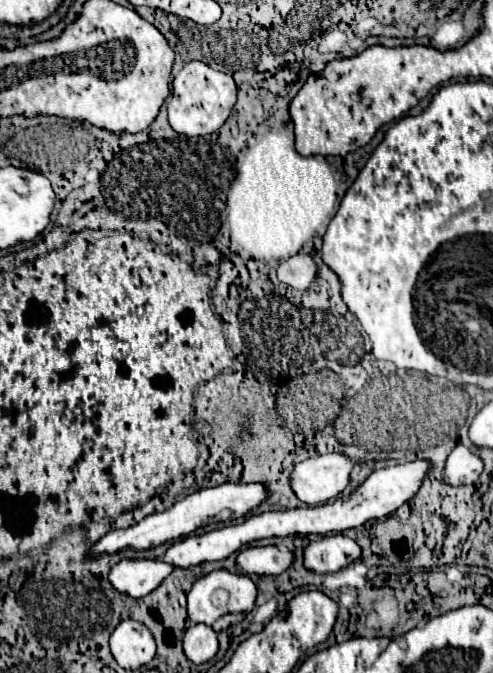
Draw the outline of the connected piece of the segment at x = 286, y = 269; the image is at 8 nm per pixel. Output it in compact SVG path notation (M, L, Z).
M295 254L281 262L277 268L277 278L295 290L309 290L317 278L317 266L311 254Z

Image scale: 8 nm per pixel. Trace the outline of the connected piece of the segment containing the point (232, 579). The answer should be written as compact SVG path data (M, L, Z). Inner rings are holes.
M215 570L199 578L193 584L191 592L187 594L189 620L193 624L207 624L215 632L223 632L245 620L245 614L255 608L255 598L257 598L257 586L249 576L231 574L227 570Z

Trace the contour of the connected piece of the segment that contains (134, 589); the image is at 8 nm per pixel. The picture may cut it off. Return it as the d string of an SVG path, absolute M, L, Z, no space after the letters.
M121 560L111 568L107 580L119 594L139 600L153 592L171 572L173 566L161 560Z

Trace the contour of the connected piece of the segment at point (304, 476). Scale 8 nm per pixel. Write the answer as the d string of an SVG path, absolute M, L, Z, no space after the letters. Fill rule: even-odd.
M343 452L303 460L291 474L291 488L309 506L337 498L349 484L353 460Z

